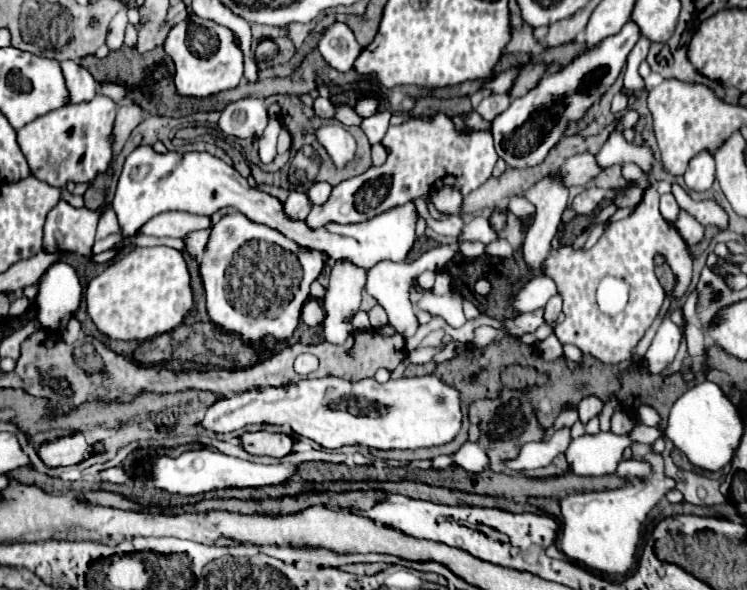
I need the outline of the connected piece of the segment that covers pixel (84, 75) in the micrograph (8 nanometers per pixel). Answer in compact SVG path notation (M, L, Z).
M77 60L61 62L61 68L65 76L65 86L69 92L69 104L89 102L97 94L97 84L93 76L83 66L79 66Z

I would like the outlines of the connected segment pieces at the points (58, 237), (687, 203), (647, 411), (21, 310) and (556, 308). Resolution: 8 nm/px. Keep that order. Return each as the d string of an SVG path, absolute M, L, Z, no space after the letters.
M61 200L47 216L43 250L51 254L73 252L79 256L89 256L95 240L97 220L103 210L105 206L93 212L87 208L73 208Z
M673 184L673 194L675 194L679 206L681 206L687 214L691 214L697 222L701 222L703 226L715 224L720 231L728 228L728 215L725 214L725 210L723 210L719 204L715 204L713 200L695 202L695 200L691 200L691 196L689 196L679 184Z
M641 406L637 410L637 418L641 424L647 424L647 426L659 426L659 422L661 422L661 416L651 406Z
M26 297L18 298L10 304L9 315L13 317L20 316L24 314L31 305L31 301Z
M553 296L545 306L545 322L553 328L557 324L557 316L561 312L561 296Z

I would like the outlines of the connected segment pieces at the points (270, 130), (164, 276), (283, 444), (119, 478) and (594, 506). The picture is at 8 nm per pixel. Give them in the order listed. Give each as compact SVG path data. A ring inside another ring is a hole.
M271 118L271 120L269 120L269 124L267 124L267 128L265 128L265 132L263 132L263 136L259 138L259 158L261 158L261 162L263 162L263 164L273 162L273 158L277 156L275 146L277 146L279 130L281 130L279 120Z
M137 246L87 284L85 300L87 312L97 330L113 340L149 340L157 334L171 332L193 308L187 262L175 248ZM153 276L157 276L157 292L153 288Z
M245 432L241 434L241 446L245 452L253 456L273 456L283 458L293 448L293 438L285 434L271 434L271 432Z
M117 466L117 468L109 468L109 470L105 470L105 472L101 472L99 474L99 478L101 480L109 480L109 482L129 482L129 480L133 480L133 476L131 474L127 474L125 470L123 470L123 466Z
M661 458L661 462L655 460L655 470L643 482L629 484L619 490L583 492L561 498L559 506L565 526L565 542L561 542L561 550L571 560L577 560L601 574L625 574L633 562L641 524L645 522L649 510L653 510L673 488L675 484L669 484L669 478L663 474Z

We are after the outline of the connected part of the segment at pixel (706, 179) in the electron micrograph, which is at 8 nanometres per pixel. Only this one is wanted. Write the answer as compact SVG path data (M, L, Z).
M709 152L697 154L689 162L689 166L687 166L685 174L683 174L683 180L685 180L687 188L691 188L695 192L709 190L713 186L713 182L715 182L715 160L711 158L711 154Z

